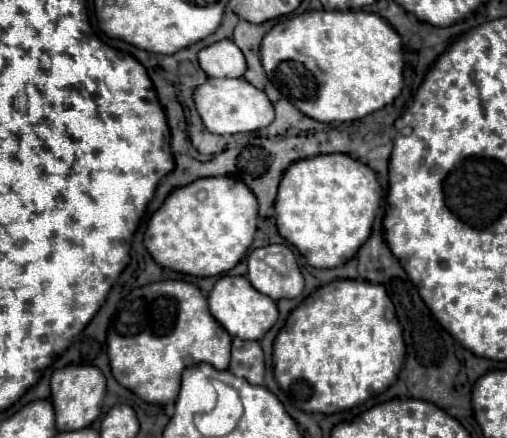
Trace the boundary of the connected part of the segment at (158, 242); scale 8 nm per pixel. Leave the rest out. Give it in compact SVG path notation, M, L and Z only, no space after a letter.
M211 176L173 190L151 216L143 244L153 260L175 272L217 276L231 270L249 250L257 230L257 198L237 178Z

